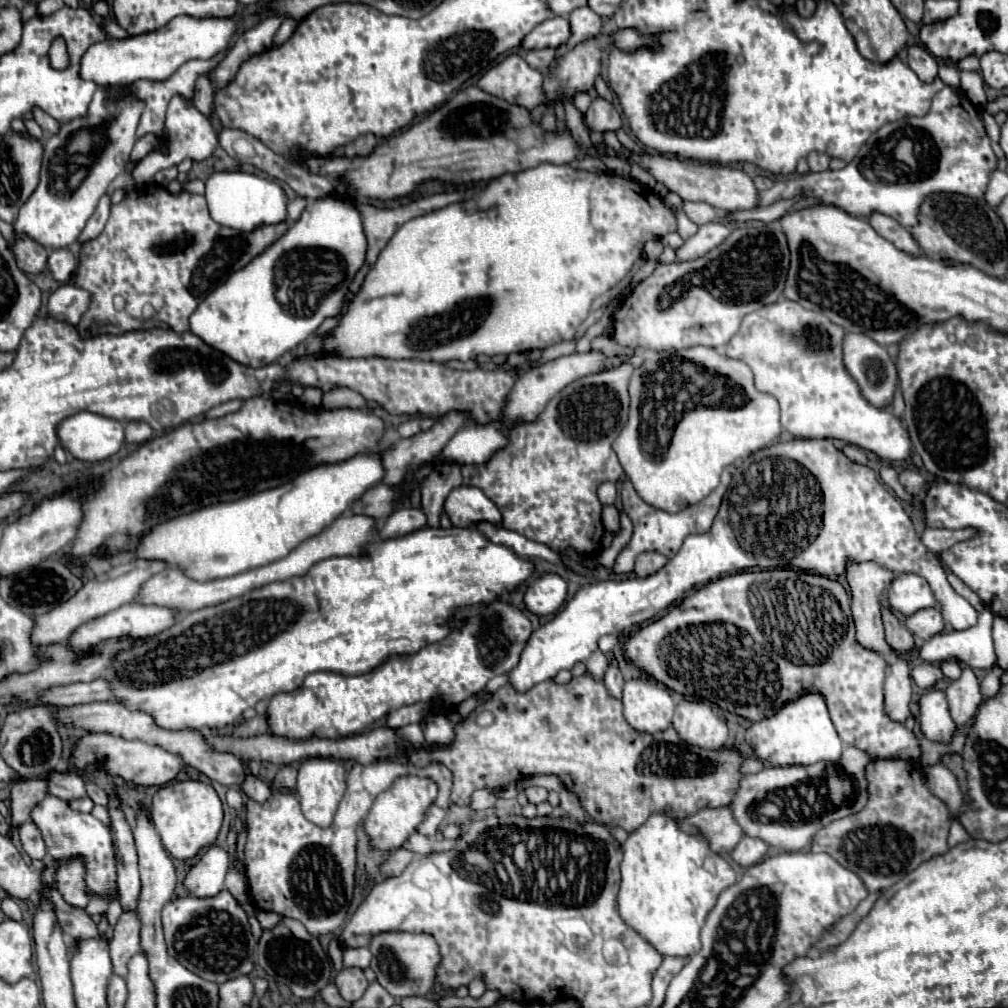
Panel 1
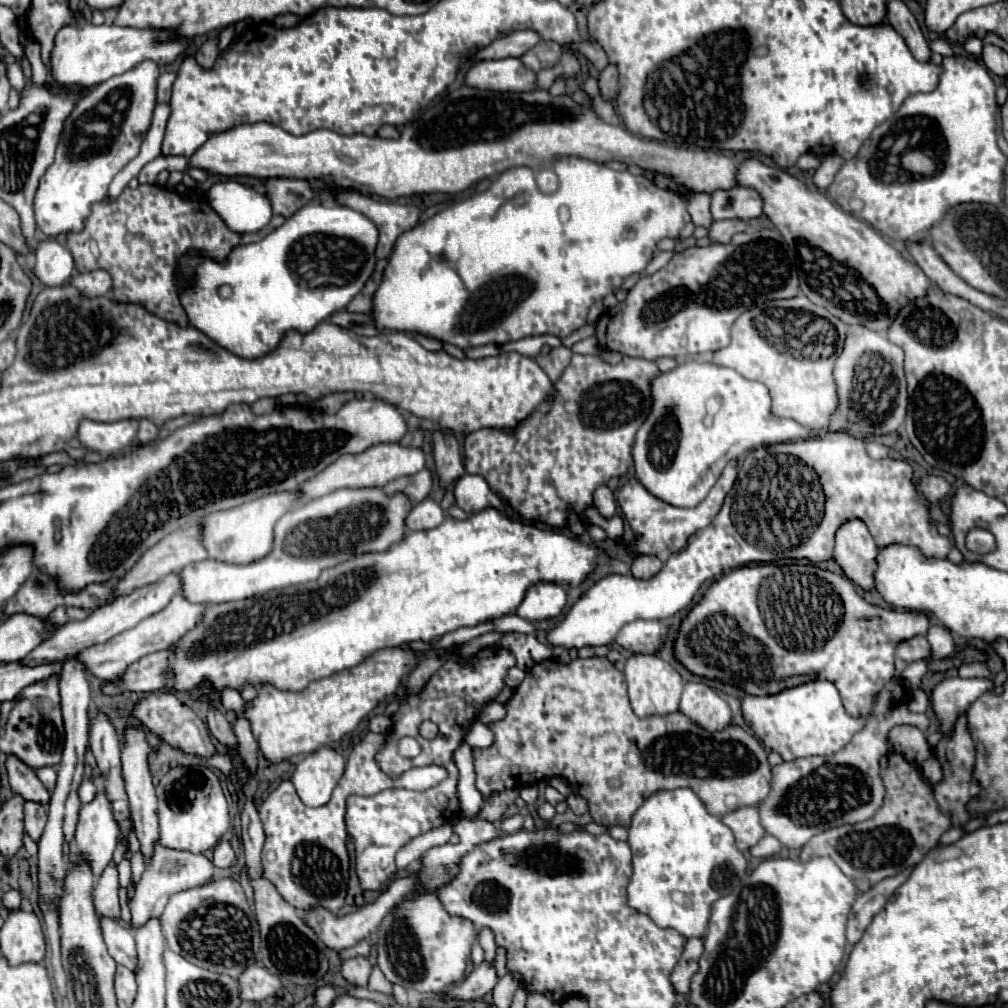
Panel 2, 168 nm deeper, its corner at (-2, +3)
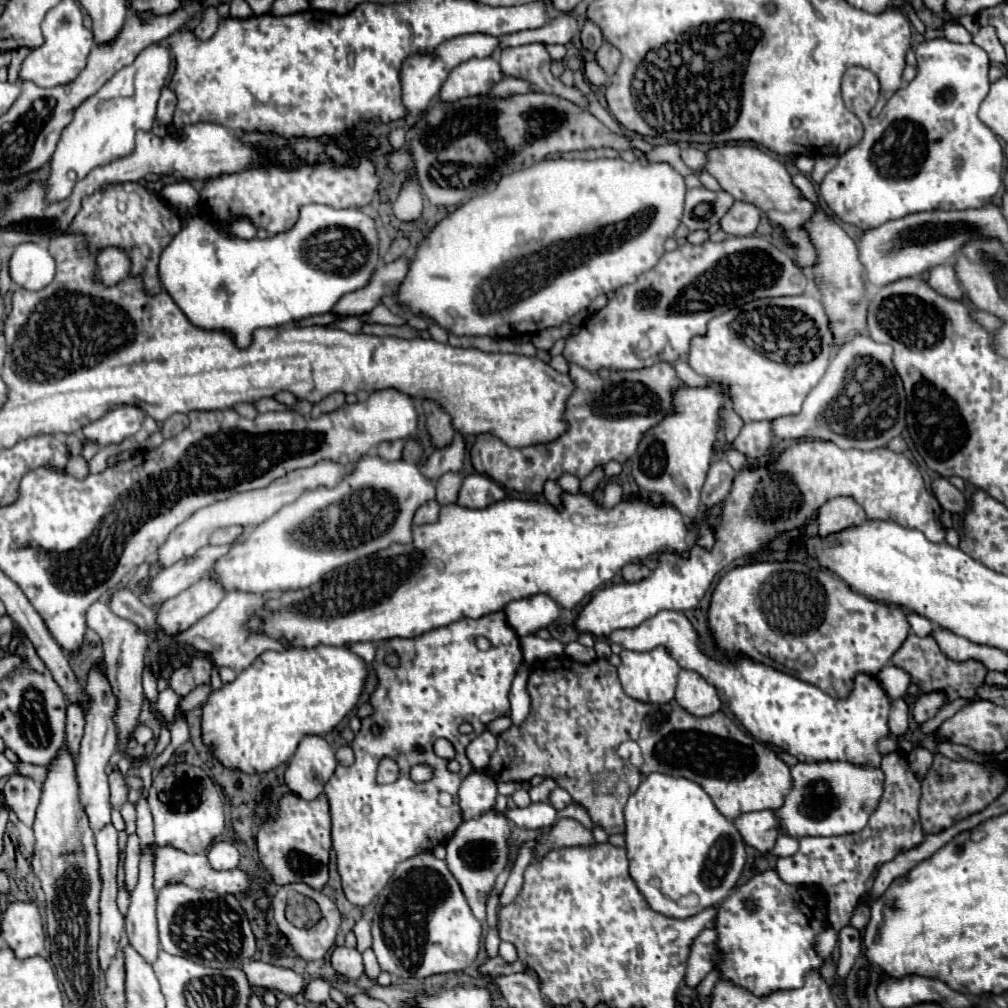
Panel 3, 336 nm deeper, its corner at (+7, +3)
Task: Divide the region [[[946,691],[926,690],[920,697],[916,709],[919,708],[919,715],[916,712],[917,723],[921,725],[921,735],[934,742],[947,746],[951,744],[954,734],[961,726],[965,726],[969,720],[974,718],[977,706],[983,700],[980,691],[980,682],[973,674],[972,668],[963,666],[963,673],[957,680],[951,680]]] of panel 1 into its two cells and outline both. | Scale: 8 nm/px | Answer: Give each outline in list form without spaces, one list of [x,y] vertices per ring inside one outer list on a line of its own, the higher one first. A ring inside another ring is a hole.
[[[963,666],[961,677],[951,680],[948,686],[944,692],[945,698],[949,704],[949,713],[958,729],[974,718],[977,706],[983,700],[980,682],[973,674],[972,668]]]
[[[926,690],[920,697],[916,709],[917,723],[921,725],[921,735],[947,746],[957,732],[955,722],[949,713],[949,704],[942,690]]]

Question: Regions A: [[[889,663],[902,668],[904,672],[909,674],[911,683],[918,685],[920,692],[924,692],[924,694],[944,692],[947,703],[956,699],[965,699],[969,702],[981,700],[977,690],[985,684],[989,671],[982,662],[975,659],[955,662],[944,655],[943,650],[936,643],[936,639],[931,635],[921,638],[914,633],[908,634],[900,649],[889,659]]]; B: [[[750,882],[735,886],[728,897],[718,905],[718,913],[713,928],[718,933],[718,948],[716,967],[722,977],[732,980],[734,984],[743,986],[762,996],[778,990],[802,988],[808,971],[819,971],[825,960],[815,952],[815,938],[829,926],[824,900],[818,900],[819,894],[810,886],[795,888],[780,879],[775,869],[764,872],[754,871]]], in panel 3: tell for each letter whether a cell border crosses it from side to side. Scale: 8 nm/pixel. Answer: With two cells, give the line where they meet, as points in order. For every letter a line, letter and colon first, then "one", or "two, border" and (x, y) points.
A: one
B: one

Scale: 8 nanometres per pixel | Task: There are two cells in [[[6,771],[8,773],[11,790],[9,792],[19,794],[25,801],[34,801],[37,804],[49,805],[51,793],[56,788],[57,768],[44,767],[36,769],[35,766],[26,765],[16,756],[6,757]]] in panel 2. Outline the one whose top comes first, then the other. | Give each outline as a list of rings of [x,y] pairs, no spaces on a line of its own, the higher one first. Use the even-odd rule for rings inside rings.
[[[13,755],[6,758],[6,771],[9,776],[9,784],[11,784],[9,792],[23,796],[25,801],[49,805],[51,793],[37,778],[36,772],[34,772],[35,766],[26,765]]]
[[[44,767],[34,769],[36,772],[37,778],[43,782],[45,788],[47,788],[48,792],[53,793],[56,788],[56,779],[57,779],[57,768],[53,767]]]

